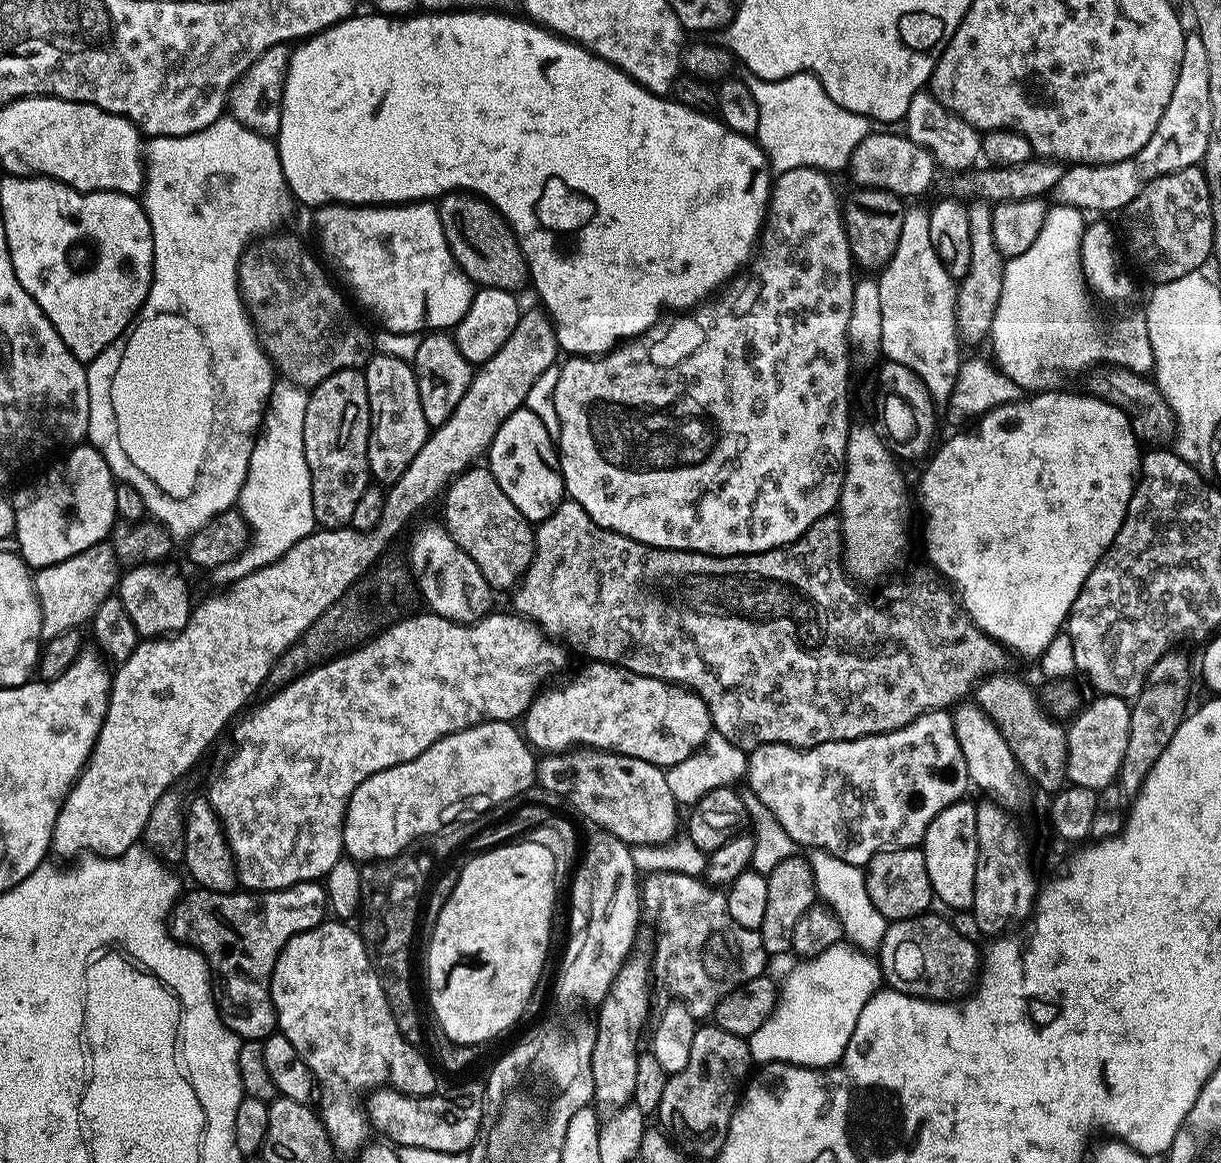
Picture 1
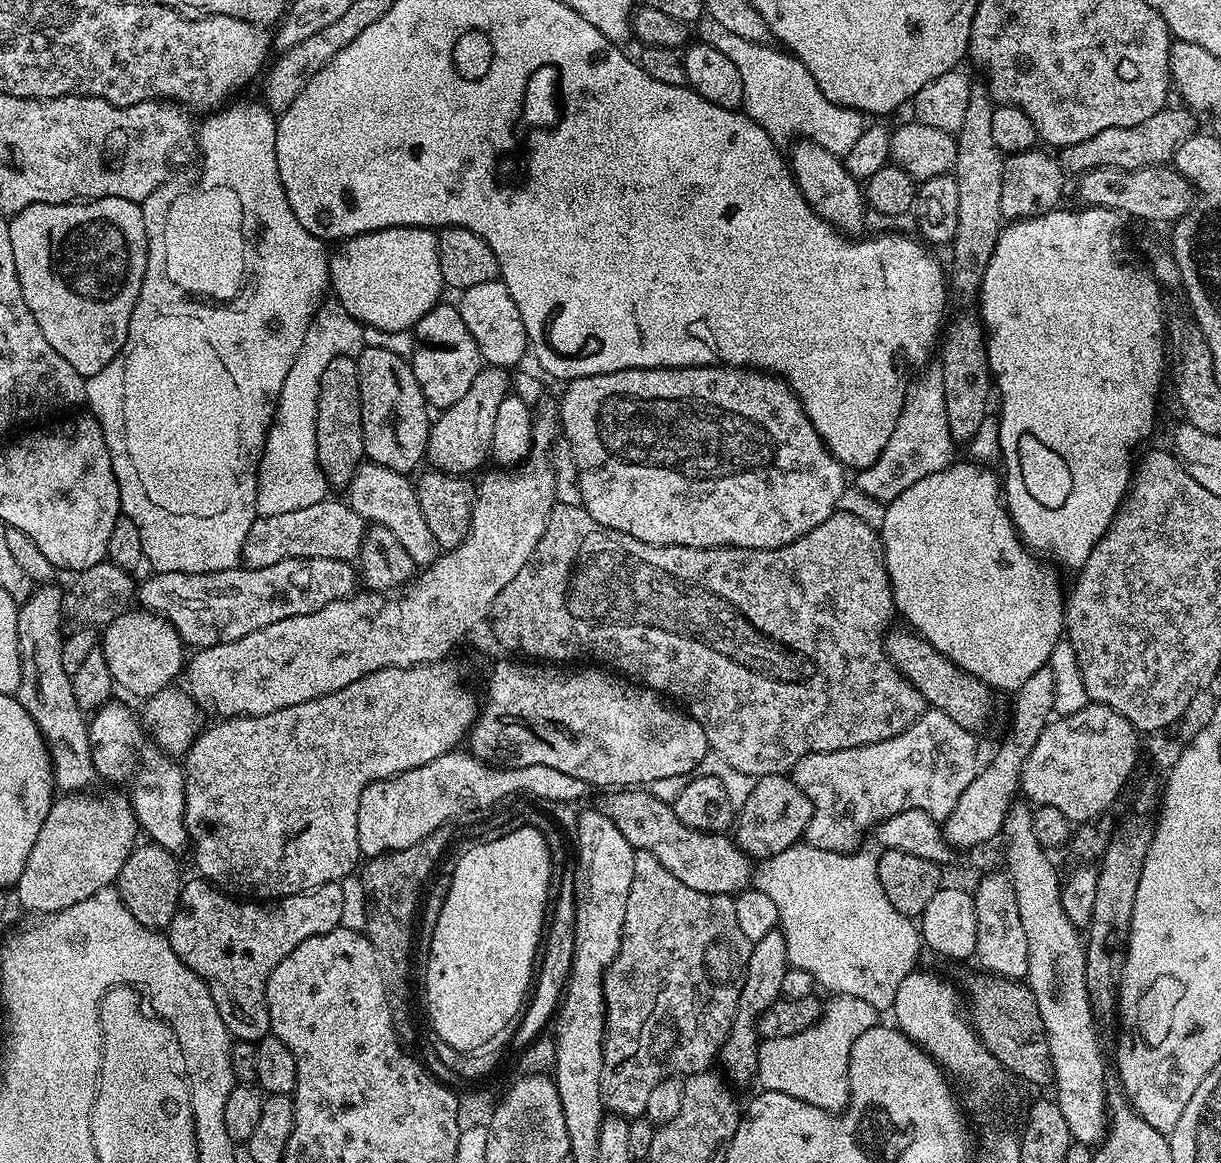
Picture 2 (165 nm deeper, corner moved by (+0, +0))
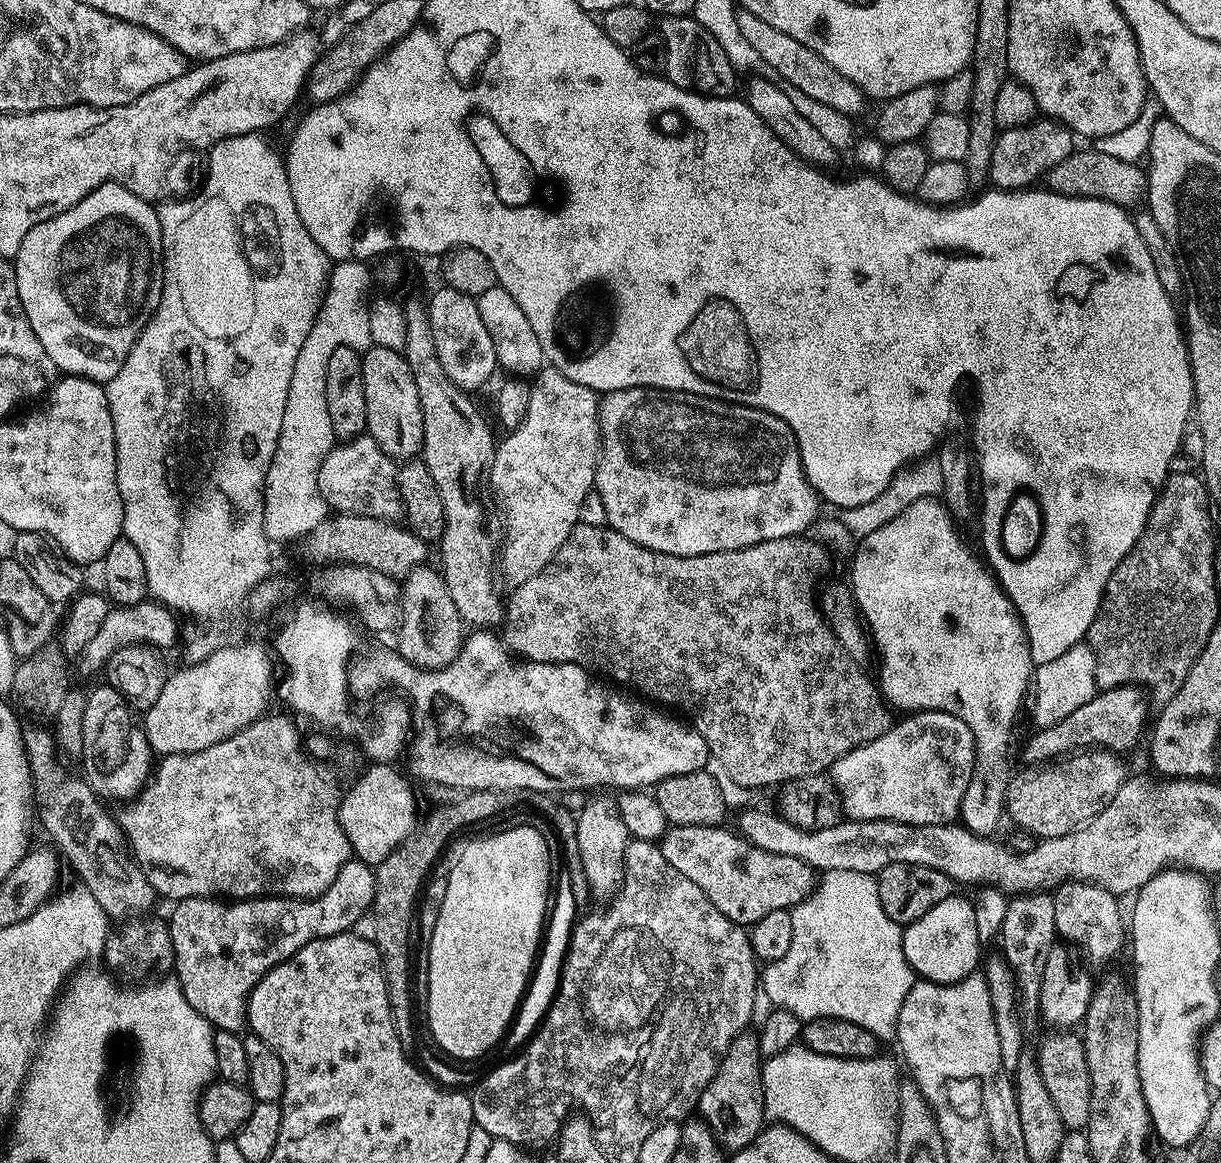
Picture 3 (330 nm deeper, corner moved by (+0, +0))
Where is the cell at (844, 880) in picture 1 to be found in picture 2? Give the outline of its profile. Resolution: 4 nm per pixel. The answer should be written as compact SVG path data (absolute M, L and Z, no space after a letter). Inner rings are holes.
M801 842L795 844L792 848L782 850L782 854L774 854L769 860L763 861L755 869L754 887L759 892L770 894L774 906L778 906L778 914L780 915L779 925L782 927L784 937L786 938L788 962L791 967L806 970L812 975L813 981L819 987L821 984L822 987L829 988L829 993L862 998L862 1002L866 1002L874 1009L883 1010L884 1008L884 1010L888 1010L892 1007L898 986L902 986L902 978L906 978L906 974L910 974L917 967L916 959L920 956L920 948L922 949L922 937L921 929L913 917L904 916L898 910L894 910L894 906L890 906L890 898L886 898L886 894L882 891L878 882L876 862L877 857L875 855L867 856L864 850L849 853L831 852L830 850L811 848L806 842Z

